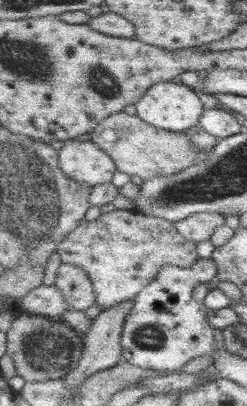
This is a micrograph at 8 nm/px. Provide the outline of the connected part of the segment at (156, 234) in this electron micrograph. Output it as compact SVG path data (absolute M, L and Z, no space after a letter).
M115 210L102 214L95 221L84 219L81 225L59 247L59 254L65 263L82 266L93 279L98 291L98 304L107 309L121 305L122 302L136 299L162 272L164 266L173 265L191 268L200 259L197 242L188 239L173 222L155 218L136 210Z

